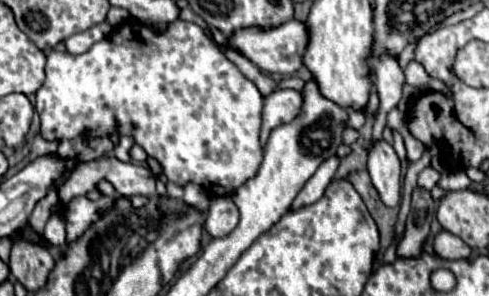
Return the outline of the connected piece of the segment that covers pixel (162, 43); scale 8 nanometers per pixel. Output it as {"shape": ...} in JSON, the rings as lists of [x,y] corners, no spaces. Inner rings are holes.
{"shape":[[[127,20],[121,26],[113,28],[113,32],[103,38],[101,42],[95,42],[95,46],[91,46],[91,50],[83,52],[83,54],[69,54],[69,52],[57,52],[51,50],[47,54],[47,66],[45,66],[45,82],[43,86],[35,92],[35,110],[41,118],[41,136],[45,140],[73,140],[77,136],[81,138],[101,138],[101,136],[131,136],[135,140],[135,144],[139,144],[147,156],[155,158],[161,168],[163,174],[169,178],[169,182],[177,184],[177,186],[185,186],[187,182],[195,182],[199,184],[209,198],[219,198],[219,196],[231,196],[235,192],[235,188],[239,188],[243,182],[251,180],[261,162],[263,162],[263,148],[259,144],[259,128],[261,128],[261,108],[263,108],[263,98],[257,90],[257,86],[247,80],[241,70],[225,58],[225,54],[213,44],[213,40],[193,22],[185,22],[185,20],[175,20],[171,24],[167,24],[165,32],[157,32],[147,24],[141,22],[133,22]]]}

